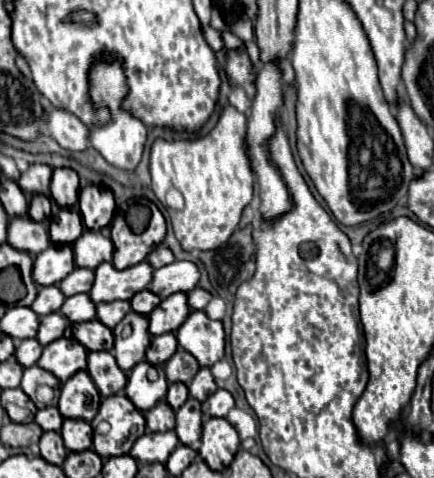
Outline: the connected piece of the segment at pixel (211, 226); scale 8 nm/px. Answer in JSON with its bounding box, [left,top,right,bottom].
[149,103,253,251]

